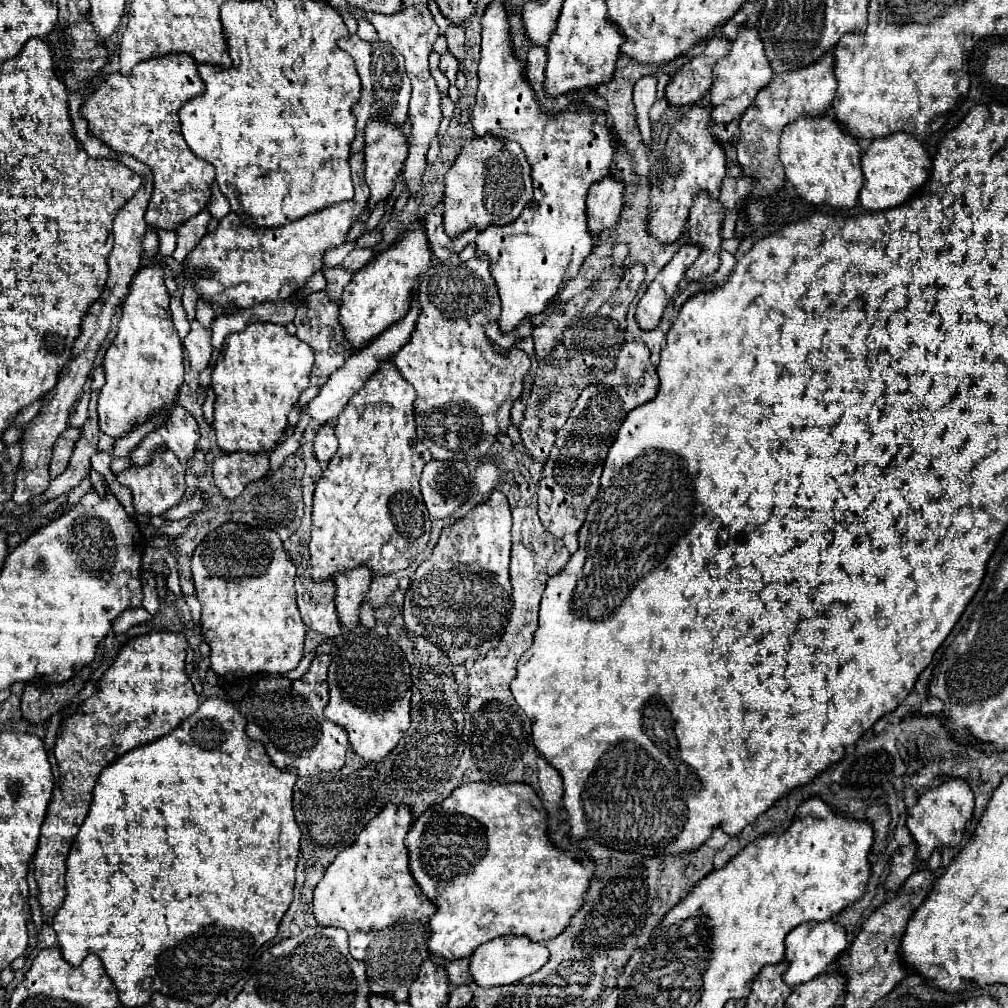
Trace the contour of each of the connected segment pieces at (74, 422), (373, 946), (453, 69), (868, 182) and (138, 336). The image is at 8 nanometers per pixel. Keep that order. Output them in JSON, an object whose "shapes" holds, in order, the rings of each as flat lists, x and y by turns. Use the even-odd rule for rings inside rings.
{"shapes":[[[85,391,82,395,83,396,80,398,78,405,76,406,76,412,74,412,69,418,69,425,72,427,81,428,85,423,85,420,87,420,91,392]],[[383,806,363,832,359,832,357,840,337,854,313,892,313,916,317,924,337,926,353,934,349,936,349,952,367,964,371,992,389,996,395,1002,409,998,409,988,417,978,419,966,427,960,429,916,435,912,433,902,423,898,419,886,411,880,411,872,407,872,403,838,409,826,411,810,407,806],[409,956,417,956,417,962,409,962]],[[441,54,441,64,439,64,439,68,441,68,441,72,449,78,449,82,451,84,455,84,455,74,457,74,457,66,459,66,459,62,457,62,457,58,455,56,451,56,451,54]],[[891,134,887,138,877,138,871,142,869,150,863,154,863,188,859,194,859,204,865,210,889,210,907,202,929,178,931,158,915,136]],[[147,266,131,282,129,296,123,302,119,332,107,348,105,386,101,388,97,412,99,428,111,438,121,438,133,428,145,424,149,416,171,408,177,402,183,380,183,348,171,320,169,294,163,284,163,270]]]}

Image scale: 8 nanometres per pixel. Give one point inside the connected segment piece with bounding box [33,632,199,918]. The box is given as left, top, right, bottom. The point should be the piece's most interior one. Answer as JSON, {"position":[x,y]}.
{"position":[146,694]}

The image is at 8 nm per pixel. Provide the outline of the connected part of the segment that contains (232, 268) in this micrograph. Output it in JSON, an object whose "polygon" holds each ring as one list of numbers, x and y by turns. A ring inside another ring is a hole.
{"polygon":[[363,152,351,154,349,163,355,187,355,196,351,202,333,204,281,228,267,230,247,228,237,214,227,214,221,218,217,230,203,236,203,240,185,260,185,276,193,278,199,298,207,298,207,302,217,302,219,306,235,304,237,308,251,308,261,302,277,302,293,296,315,272,323,268,325,252,347,242,351,224,365,210,369,200,369,186,365,182,363,162],[203,268,209,268,213,278,197,278,195,272]]}

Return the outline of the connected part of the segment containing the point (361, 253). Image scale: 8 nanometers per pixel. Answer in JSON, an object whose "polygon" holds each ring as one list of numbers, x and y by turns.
{"polygon":[[355,248,355,250,343,260,343,266,345,266,345,268,351,268,351,270,361,270,373,256,375,256,373,248]]}

